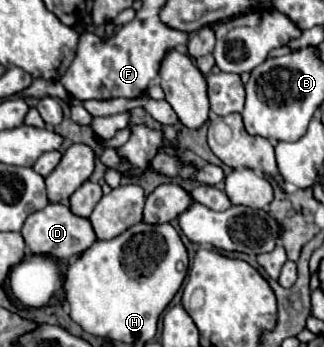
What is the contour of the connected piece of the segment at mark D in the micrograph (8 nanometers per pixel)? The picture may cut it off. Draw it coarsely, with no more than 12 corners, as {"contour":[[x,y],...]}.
{"contour":[[49,203],[23,223],[27,247],[67,261],[97,239],[91,221]]}

